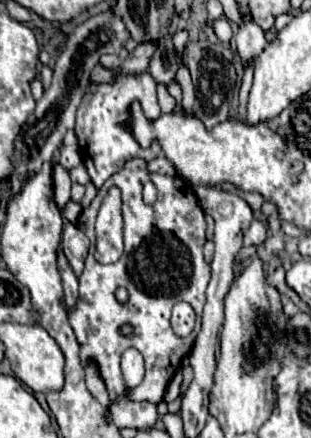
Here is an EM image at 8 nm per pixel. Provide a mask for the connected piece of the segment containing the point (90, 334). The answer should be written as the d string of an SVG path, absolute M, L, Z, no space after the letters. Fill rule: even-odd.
M139 158L132 160L126 160L124 166L120 168L120 172L112 174L104 186L98 190L96 198L90 202L88 208L82 210L82 214L78 216L78 228L90 238L90 254L86 258L86 268L80 276L80 296L78 296L78 304L74 310L70 310L70 326L78 338L78 344L80 344L80 360L82 364L86 366L88 362L94 362L98 366L98 374L100 378L104 380L106 384L106 390L110 394L110 400L116 400L120 396L126 394L126 384L124 384L124 378L122 378L122 372L120 372L120 356L126 348L136 348L142 356L144 356L144 366L146 366L146 376L142 380L142 384L138 388L134 388L130 392L130 400L136 400L136 402L152 402L152 404L158 404L162 398L164 398L164 392L168 388L168 382L172 380L174 372L176 370L170 370L170 368L180 368L180 362L182 358L190 352L192 344L194 344L194 338L200 330L200 316L202 316L202 308L204 308L204 302L206 302L206 286L208 286L208 280L210 280L210 266L206 264L204 256L202 256L202 246L206 242L206 220L204 220L204 212L198 204L198 198L192 190L192 186L182 180L180 176L164 176L164 174L154 174L154 172L148 172L148 166L146 162ZM146 182L154 182L156 190L158 190L158 200L154 206L146 206L144 200L142 200L142 188ZM110 186L118 186L122 190L122 196L124 196L124 254L118 262L114 264L100 264L94 260L94 246L96 246L96 236L94 236L94 220L96 220L96 214L98 214L98 208L100 208L100 202L106 194L106 190ZM116 288L126 288L128 290L128 302L118 302L114 292ZM176 302L188 302L194 312L196 312L196 328L192 334L188 334L186 338L180 338L176 334L172 334L172 328L170 328L170 312L172 312L172 306ZM128 324L132 328L132 334L130 336L124 336L120 332L120 328Z

